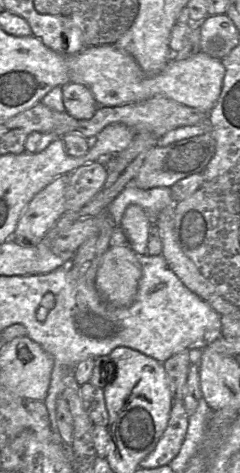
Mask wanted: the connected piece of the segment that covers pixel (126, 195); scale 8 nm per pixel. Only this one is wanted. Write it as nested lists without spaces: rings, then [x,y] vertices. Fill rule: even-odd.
[[[129,185],[106,208],[116,226],[120,223],[125,209],[131,204],[139,205],[152,224],[163,209],[173,208],[175,205],[169,187],[140,189]]]

